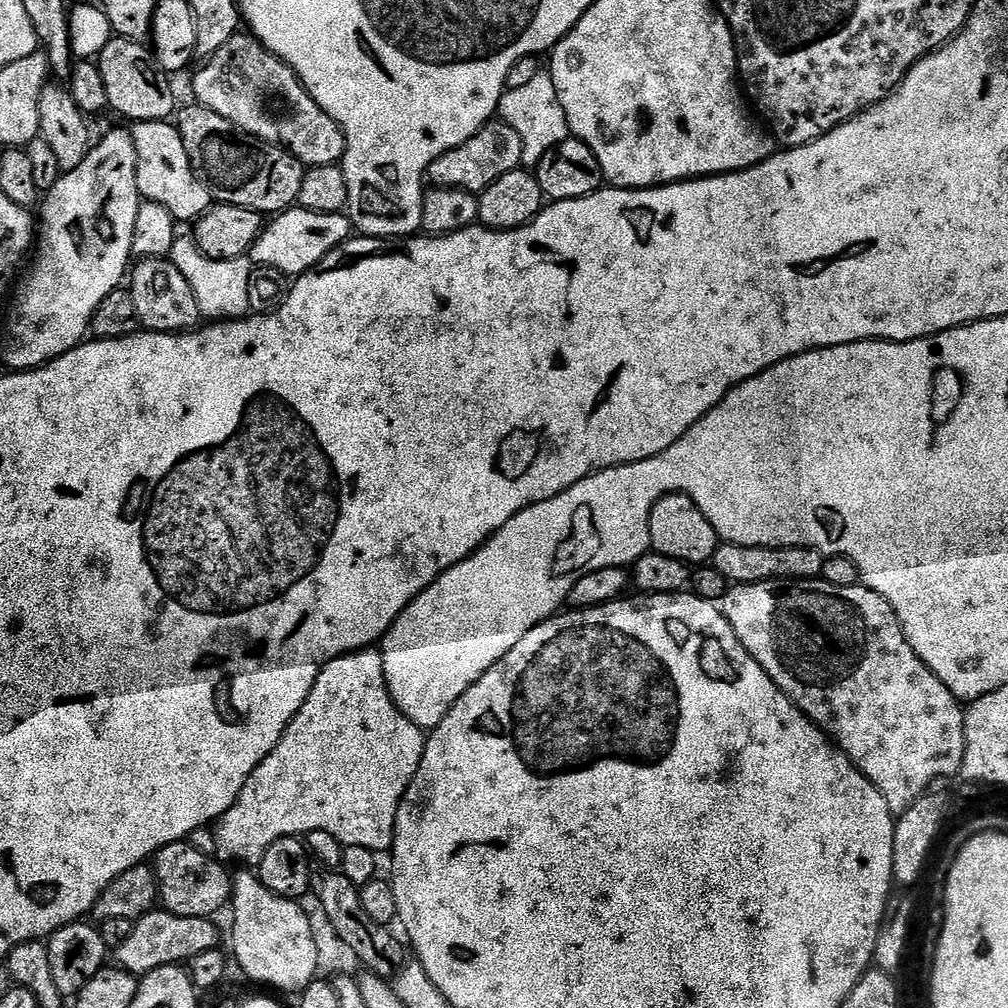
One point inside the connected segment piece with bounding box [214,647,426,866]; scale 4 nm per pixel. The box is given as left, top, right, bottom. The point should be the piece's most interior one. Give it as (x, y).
(343, 765)

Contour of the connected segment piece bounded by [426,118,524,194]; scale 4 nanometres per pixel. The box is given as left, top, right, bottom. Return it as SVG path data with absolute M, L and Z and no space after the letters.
M496 118L484 124L478 134L474 134L462 146L442 154L426 173L427 179L438 188L459 188L462 192L479 194L486 191L502 174L517 171L524 164L524 147L522 138L514 130L514 126L505 124Z

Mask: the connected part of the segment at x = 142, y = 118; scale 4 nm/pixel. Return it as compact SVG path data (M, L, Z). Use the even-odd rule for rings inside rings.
M113 38L104 49L100 51L98 63L102 70L102 82L106 82L106 98L109 109L120 116L125 116L128 122L154 122L155 120L167 121L168 116L177 111L176 92L172 89L169 73L162 71L156 64L156 58L141 41L121 40Z

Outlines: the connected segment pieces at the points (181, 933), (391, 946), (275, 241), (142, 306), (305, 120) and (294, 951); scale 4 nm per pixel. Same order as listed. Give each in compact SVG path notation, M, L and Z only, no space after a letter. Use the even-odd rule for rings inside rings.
M165 910L147 912L135 921L130 930L130 938L115 949L114 960L121 968L142 978L147 972L158 970L162 966L183 965L198 954L206 954L206 950L220 948L220 932L216 929L215 919L186 918Z
M334 868L317 871L313 875L310 892L318 896L319 901L323 903L323 908L327 911L331 925L338 932L338 937L354 950L361 965L367 971L375 976L394 978L405 964L409 963L410 956L406 951L405 941L401 937L400 941L392 933L393 929L389 925L379 924L374 922L374 918L370 918L370 913L362 906L360 888L354 882L350 882L350 878L346 878L344 872Z
M293 206L285 212L273 215L265 223L260 237L249 250L247 259L261 268L273 268L289 278L303 276L313 271L333 250L353 235L351 220L344 212L318 214L299 206Z
M141 259L140 264L131 269L130 291L134 298L134 310L141 329L150 332L186 332L195 329L201 323L200 307L194 298L194 290L190 290L190 282L174 266L171 259Z
M237 34L222 46L213 56L203 61L204 69L196 76L192 88L196 91L195 99L205 108L214 110L214 114L222 114L234 126L241 128L246 134L257 136L268 144L276 144L285 148L294 158L298 158L308 168L317 168L327 164L340 164L344 158L344 131L314 102L314 98L304 89L304 83L296 76L296 71L265 48L255 36L251 34Z
M251 869L239 870L233 875L230 911L234 918L232 946L241 970L256 982L301 993L319 975L318 949L308 916L297 901L276 895L265 887Z

